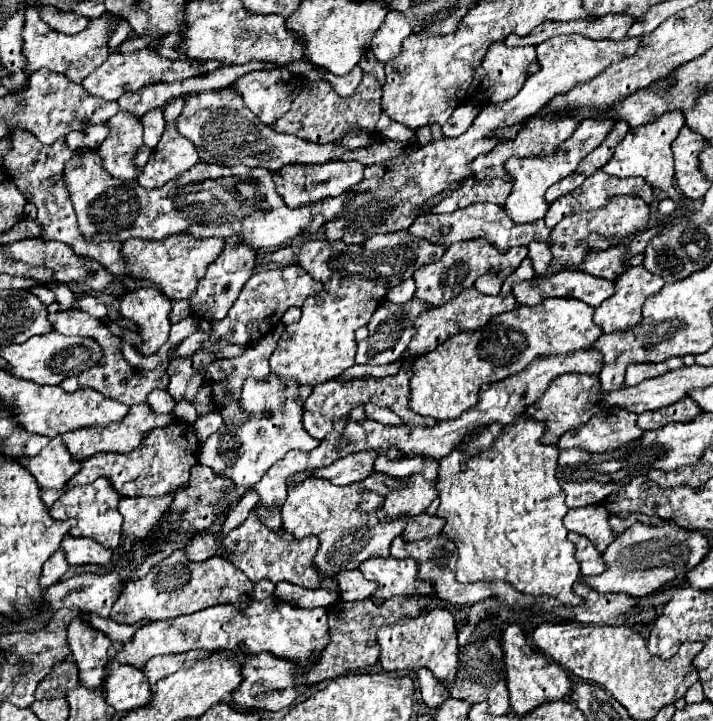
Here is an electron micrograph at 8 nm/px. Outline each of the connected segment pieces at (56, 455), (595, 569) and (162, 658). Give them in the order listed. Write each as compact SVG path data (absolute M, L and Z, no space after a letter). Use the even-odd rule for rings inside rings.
M55 435L37 457L19 461L33 473L39 487L49 489L65 489L67 481L81 469L81 461L73 459L61 441L61 435Z
M569 533L569 539L577 547L575 559L581 565L581 573L599 575L599 571L603 571L605 565L603 565L603 559L601 559L601 553L597 551L597 547L593 547L593 543L589 543L589 539L585 539L583 535L577 535L577 533Z
M187 651L187 653L179 653L179 655L159 655L159 657L153 657L143 667L143 673L145 673L145 677L149 679L149 683L153 687L159 679L179 671L183 665L189 665L191 661L201 659L205 655L209 655L209 651Z

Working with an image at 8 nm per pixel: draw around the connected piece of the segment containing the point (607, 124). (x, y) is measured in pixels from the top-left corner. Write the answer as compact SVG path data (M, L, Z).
M591 117L591 119L583 119L579 123L579 127L575 129L575 135L571 135L567 139L567 143L561 145L561 151L557 151L557 155L549 155L549 159L533 159L533 157L513 157L505 163L505 169L509 171L509 175L513 175L515 179L515 185L513 185L513 191L511 195L507 197L503 209L505 213L515 221L515 223L531 223L531 221L537 221L537 219L543 219L545 217L545 211L547 211L547 201L543 199L545 197L545 191L547 187L551 187L553 183L557 183L559 179L567 177L569 173L573 173L579 165L579 161L589 155L595 147L599 147L599 143L603 143L603 139L609 135L609 131L613 129L615 125L615 119L603 119L603 117Z

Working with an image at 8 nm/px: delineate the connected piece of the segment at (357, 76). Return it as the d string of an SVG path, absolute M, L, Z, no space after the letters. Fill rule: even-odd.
M357 65L353 71L349 71L349 75L343 75L343 77L335 77L333 73L325 71L323 67L317 67L317 71L321 73L321 79L327 81L339 97L349 97L349 95L353 95L353 91L357 89L357 85L359 85L361 79L363 79L363 71L361 71L359 65Z

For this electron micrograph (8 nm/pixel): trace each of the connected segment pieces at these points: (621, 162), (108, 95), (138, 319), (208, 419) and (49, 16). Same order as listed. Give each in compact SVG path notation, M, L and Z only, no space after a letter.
M665 113L661 115L661 119L645 125L645 127L637 127L637 129L629 129L629 133L625 135L625 139L615 147L615 153L611 157L611 161L603 167L605 173L615 175L615 177L643 177L645 181L653 183L653 187L667 191L669 187L673 187L673 155L671 155L671 143L675 141L679 127L685 125L685 117L681 113Z
M141 49L141 51L133 51L133 53L121 53L121 51L113 51L107 61L95 69L95 75L89 75L83 79L83 87L91 93L97 95L101 99L119 99L125 91L135 91L139 87L145 87L153 81L183 81L187 77L195 77L201 73L209 73L213 69L221 67L221 63L205 63L205 61L171 61L171 59L161 59L153 49Z
M141 287L135 291L129 291L121 299L121 315L135 321L139 325L139 333L145 339L145 345L141 347L143 355L155 353L169 337L169 311L173 301L165 299L161 291L155 291L151 287Z
M217 411L213 415L203 415L193 423L195 433L199 433L199 441L205 441L211 433L217 433L221 425L223 425L223 417Z
M45 5L39 7L39 17L41 21L45 21L51 29L61 31L61 33L69 33L73 35L75 31L83 31L89 23L89 19L85 19L83 15L77 15L73 11L59 11L53 9L53 5Z

